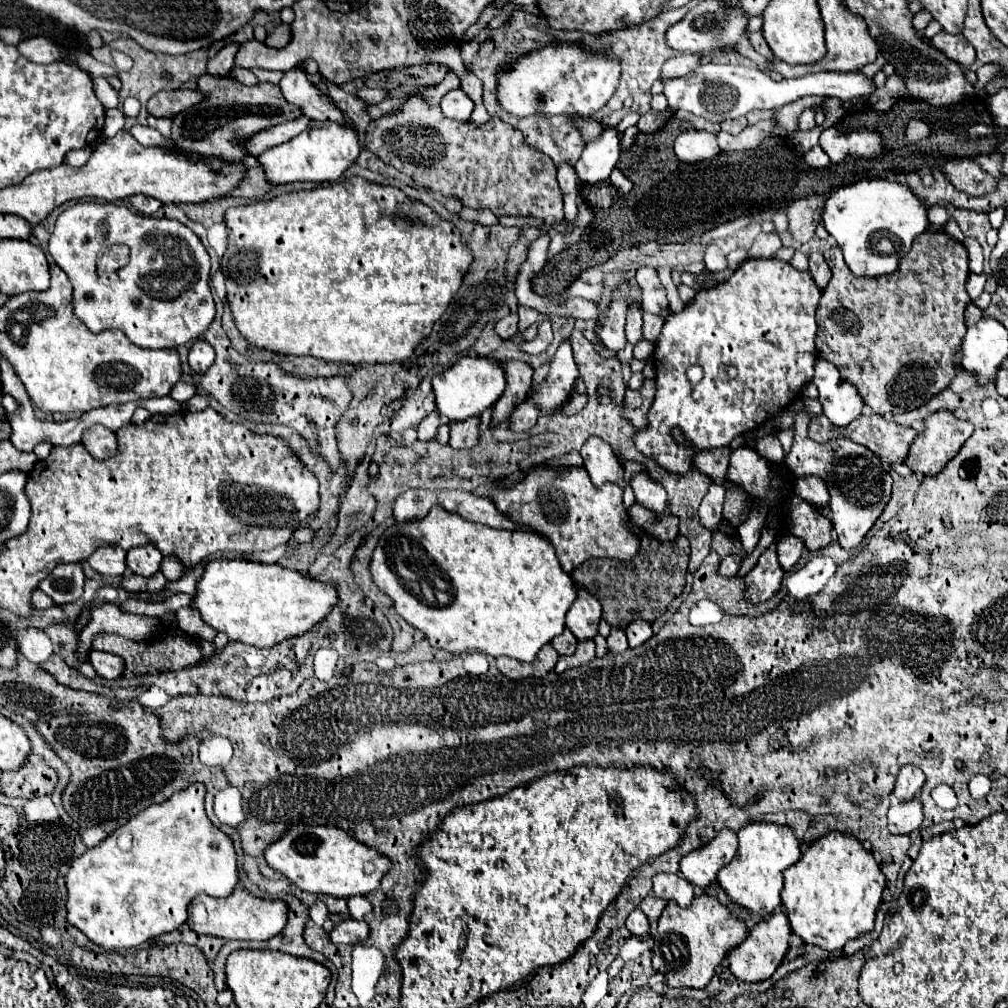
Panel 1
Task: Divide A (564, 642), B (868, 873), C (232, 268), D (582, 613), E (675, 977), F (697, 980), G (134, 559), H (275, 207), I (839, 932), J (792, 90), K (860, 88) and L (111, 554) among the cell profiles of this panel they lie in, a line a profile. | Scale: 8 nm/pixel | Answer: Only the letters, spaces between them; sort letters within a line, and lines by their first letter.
A
B I
C H
D
E F
G
J K
L

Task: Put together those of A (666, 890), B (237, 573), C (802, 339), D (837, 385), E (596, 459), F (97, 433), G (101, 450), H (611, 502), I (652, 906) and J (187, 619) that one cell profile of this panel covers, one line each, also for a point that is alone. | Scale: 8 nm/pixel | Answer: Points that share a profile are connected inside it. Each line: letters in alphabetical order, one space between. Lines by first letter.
A
B
C
D
E
F G
H
I
J

